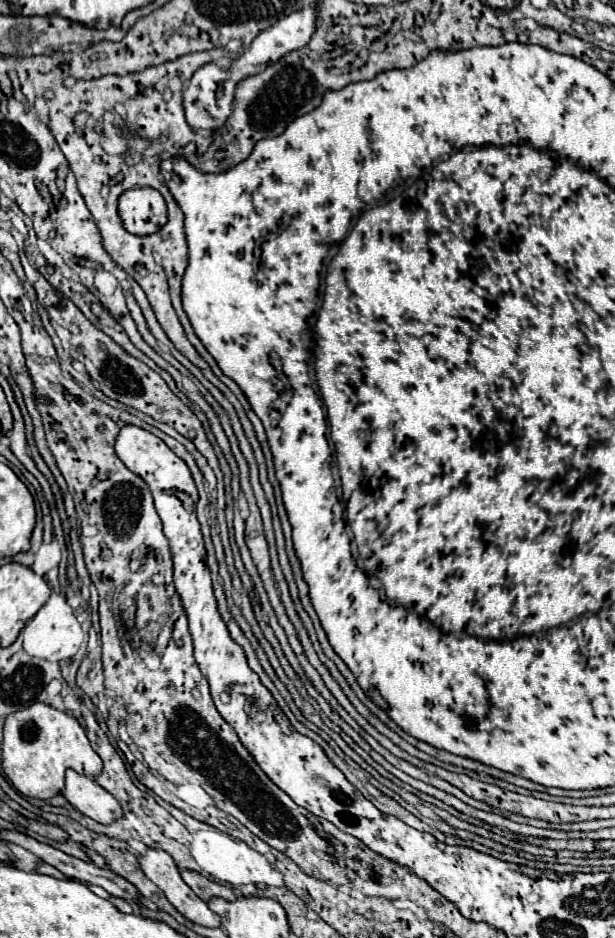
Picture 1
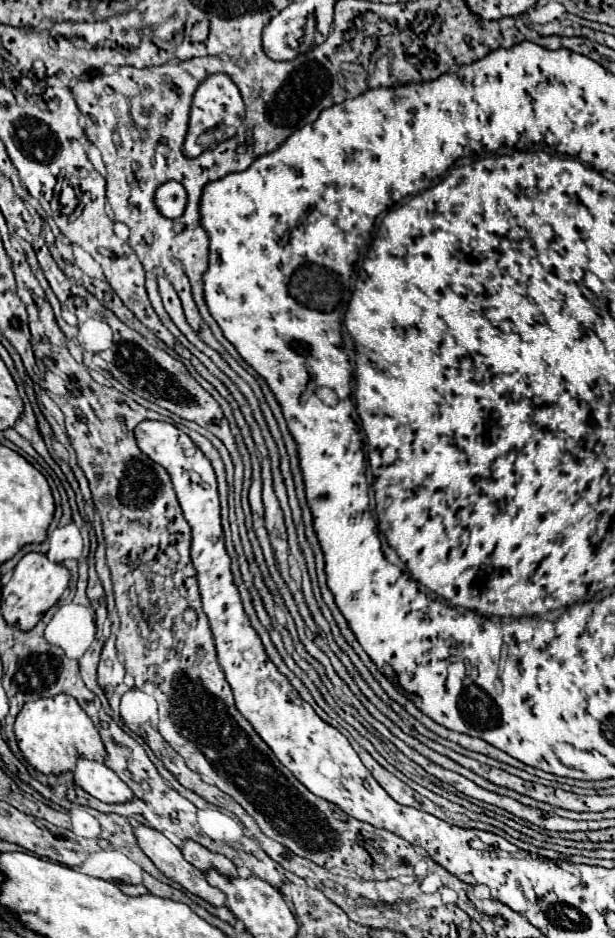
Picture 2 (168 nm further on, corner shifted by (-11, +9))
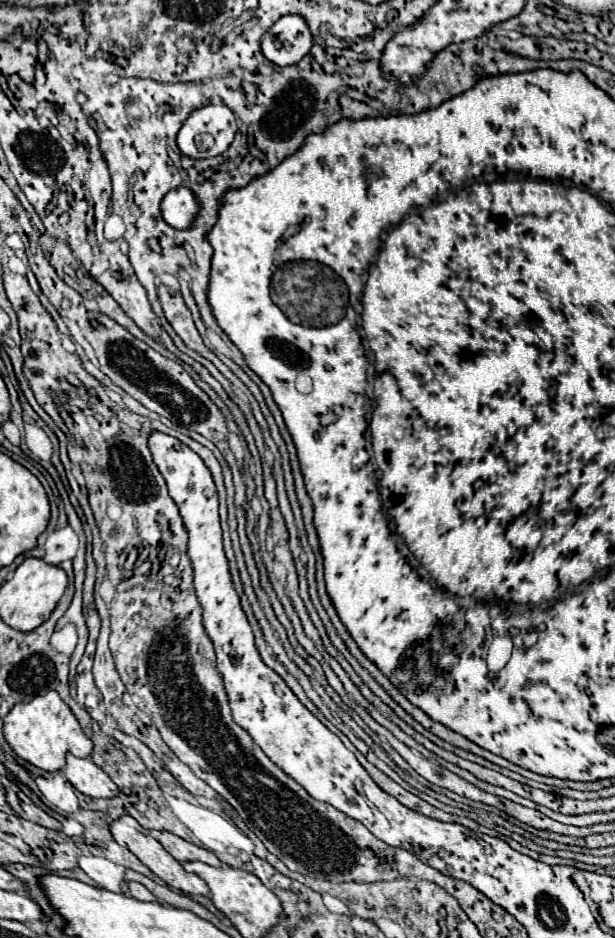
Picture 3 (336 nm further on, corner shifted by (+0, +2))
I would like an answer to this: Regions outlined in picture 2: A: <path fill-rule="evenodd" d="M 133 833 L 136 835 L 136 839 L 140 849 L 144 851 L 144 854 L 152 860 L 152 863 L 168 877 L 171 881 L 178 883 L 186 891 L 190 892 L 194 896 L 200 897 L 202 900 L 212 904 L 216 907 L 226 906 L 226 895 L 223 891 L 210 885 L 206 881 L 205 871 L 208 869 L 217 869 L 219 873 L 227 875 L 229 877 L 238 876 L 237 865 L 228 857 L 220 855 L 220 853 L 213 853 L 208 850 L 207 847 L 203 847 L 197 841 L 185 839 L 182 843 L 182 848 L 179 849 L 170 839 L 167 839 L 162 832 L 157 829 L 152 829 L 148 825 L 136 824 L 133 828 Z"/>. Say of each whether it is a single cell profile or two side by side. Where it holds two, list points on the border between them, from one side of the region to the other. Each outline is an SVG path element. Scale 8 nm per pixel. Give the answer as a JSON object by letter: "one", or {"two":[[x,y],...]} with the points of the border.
{"A":{"two":[[181,849],[181,854],[196,868],[204,872]]}}

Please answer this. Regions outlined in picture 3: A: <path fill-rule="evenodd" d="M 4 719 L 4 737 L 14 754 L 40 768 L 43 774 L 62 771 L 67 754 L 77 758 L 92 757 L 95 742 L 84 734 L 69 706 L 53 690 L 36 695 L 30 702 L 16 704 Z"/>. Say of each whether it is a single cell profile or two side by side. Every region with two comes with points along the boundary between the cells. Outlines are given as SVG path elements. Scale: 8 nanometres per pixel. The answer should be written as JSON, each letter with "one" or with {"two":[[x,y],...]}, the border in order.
{"A":"one"}

